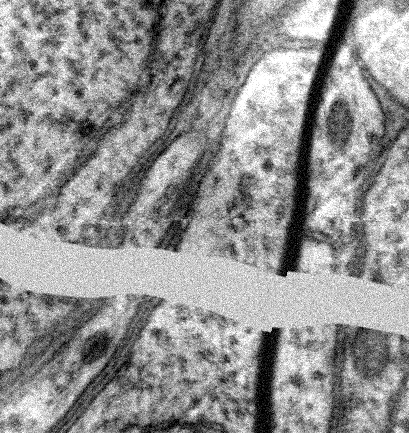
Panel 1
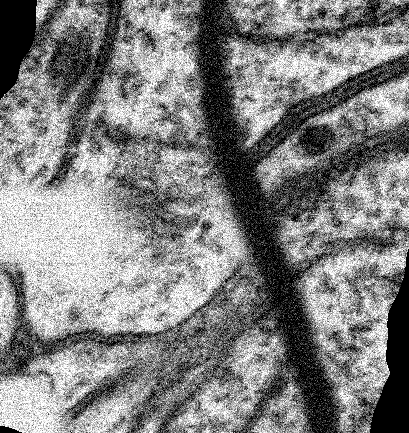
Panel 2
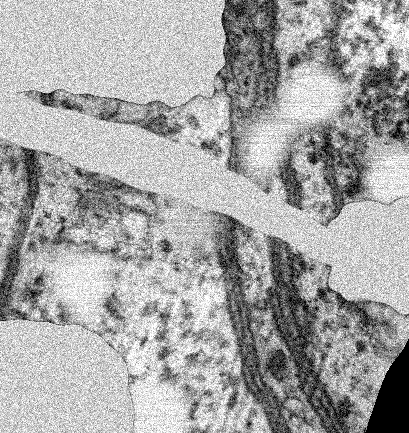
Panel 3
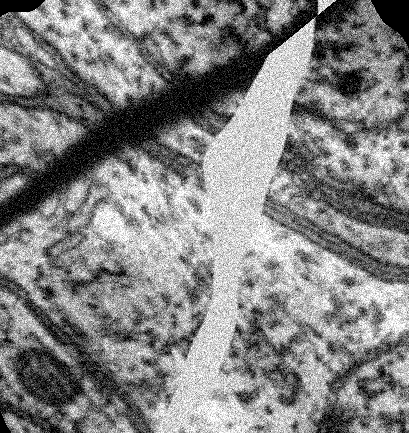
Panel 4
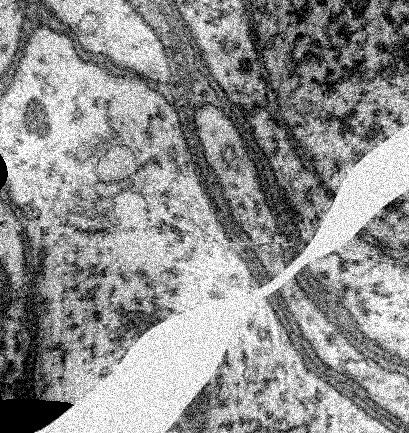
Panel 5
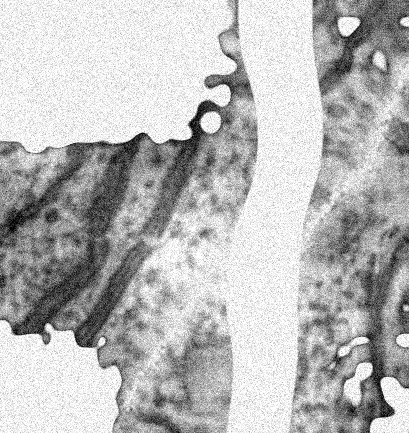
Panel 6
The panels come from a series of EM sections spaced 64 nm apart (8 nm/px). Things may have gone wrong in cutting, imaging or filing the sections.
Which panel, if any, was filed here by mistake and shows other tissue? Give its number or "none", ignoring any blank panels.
none

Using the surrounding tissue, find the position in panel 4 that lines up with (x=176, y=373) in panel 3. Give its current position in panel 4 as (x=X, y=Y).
(x=317, y=309)

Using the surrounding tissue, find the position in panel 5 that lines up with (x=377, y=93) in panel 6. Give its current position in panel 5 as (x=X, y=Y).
(x=59, y=83)

